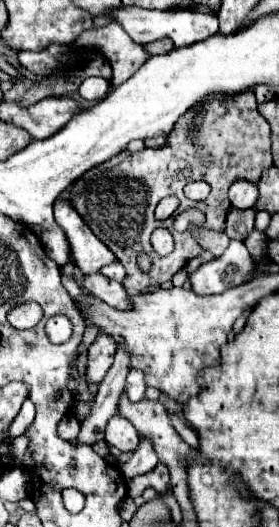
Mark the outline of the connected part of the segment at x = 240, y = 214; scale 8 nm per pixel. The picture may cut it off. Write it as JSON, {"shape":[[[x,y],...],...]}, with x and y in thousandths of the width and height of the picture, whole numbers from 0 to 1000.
{"shape":[[[828,397],[814,404],[814,423],[806,423],[806,442],[821,454],[857,454],[871,457],[892,438],[914,431],[914,397]]]}

